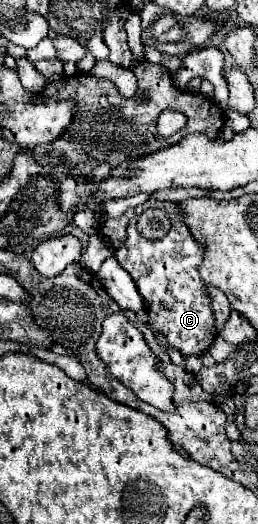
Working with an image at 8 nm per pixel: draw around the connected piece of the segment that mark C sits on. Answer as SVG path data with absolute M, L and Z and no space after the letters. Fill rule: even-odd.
M149 200L141 209L139 205L135 214L128 225L128 239L124 247L114 253L114 257L132 275L140 295L148 303L154 331L162 331L168 337L168 343L180 353L202 355L218 335L218 331L214 331L216 321L212 315L212 299L206 293L204 279L198 275L198 267L204 259L204 245L198 243L192 233L188 233L188 225L184 223L184 213L180 211L178 203ZM148 208L166 209L166 213L170 213L172 229L166 233L166 237L152 241L140 237L136 231L136 218Z

